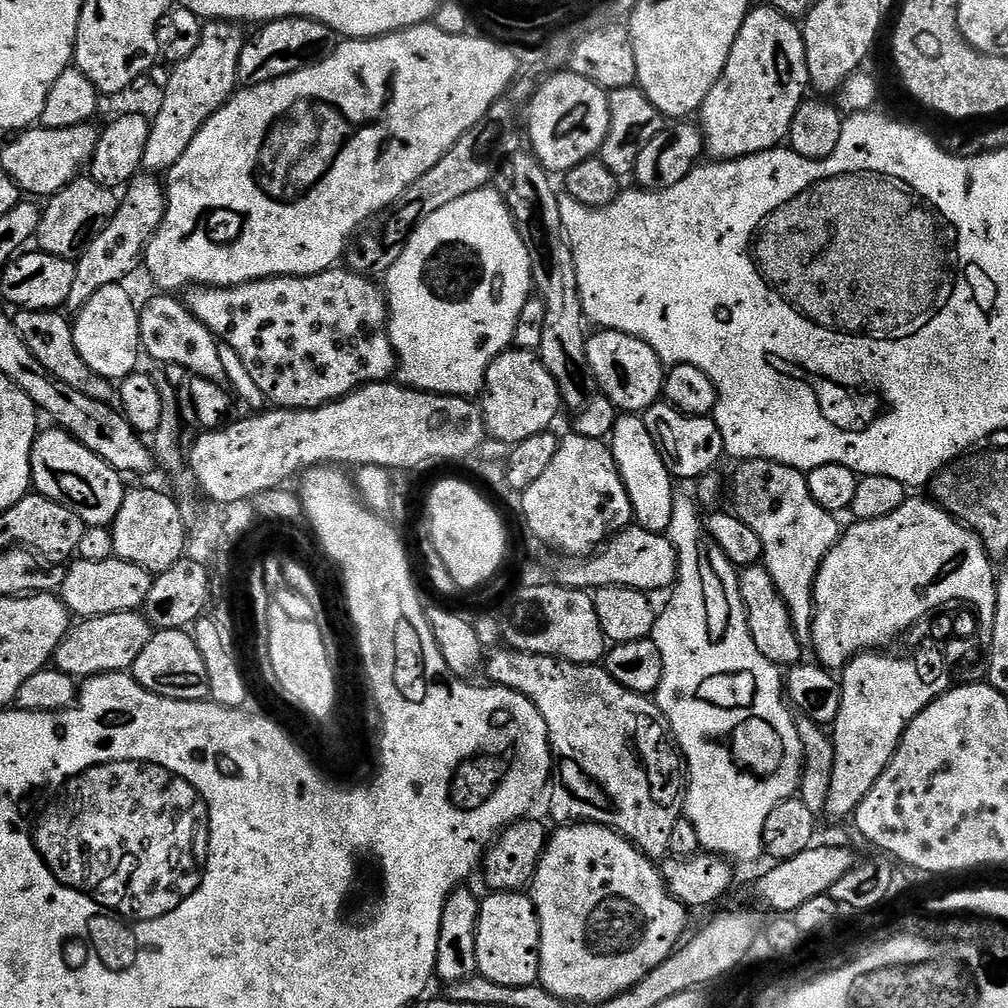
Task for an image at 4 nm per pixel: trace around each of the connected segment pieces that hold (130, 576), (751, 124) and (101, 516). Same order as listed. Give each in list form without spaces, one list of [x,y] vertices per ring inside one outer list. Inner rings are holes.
[[[76,558],[67,565],[58,595],[76,618],[134,612],[143,609],[153,579],[153,573],[142,566],[134,566],[134,562],[115,558],[106,562],[86,562]]]
[[[771,6],[765,8],[753,7],[747,18],[744,20],[742,30],[738,30],[738,38],[734,38],[734,46],[730,50],[730,58],[726,58],[726,66],[722,70],[722,74],[718,78],[718,82],[714,82],[714,86],[710,90],[710,94],[706,94],[704,104],[698,113],[698,123],[700,131],[704,133],[704,152],[711,157],[713,161],[718,160],[737,160],[743,156],[750,154],[758,154],[759,152],[768,152],[772,148],[781,147],[788,139],[788,131],[790,130],[790,122],[794,118],[794,114],[798,110],[798,106],[806,99],[806,93],[809,91],[810,85],[808,80],[806,50],[804,49],[803,34],[801,25],[797,23],[793,17],[784,16],[778,9]]]
[[[48,426],[36,437],[32,447],[32,488],[54,502],[64,504],[89,528],[106,528],[122,506],[126,491],[121,473],[98,458],[82,442],[78,442],[63,428]]]

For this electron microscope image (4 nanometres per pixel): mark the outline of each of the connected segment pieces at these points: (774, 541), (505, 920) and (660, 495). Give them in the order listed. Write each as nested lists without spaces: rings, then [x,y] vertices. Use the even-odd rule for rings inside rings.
[[[746,460],[737,468],[740,469],[732,476],[731,507],[738,519],[758,534],[764,551],[764,569],[774,578],[774,586],[778,586],[778,594],[782,594],[790,610],[798,638],[811,641],[814,582],[826,554],[840,541],[842,524],[833,513],[814,502],[807,475],[797,468],[773,460]]]
[[[492,892],[480,900],[476,927],[476,970],[498,986],[530,986],[540,978],[540,923],[531,895]]]
[[[620,414],[614,422],[614,430],[610,437],[612,457],[618,466],[618,474],[626,486],[626,494],[630,498],[630,506],[635,523],[647,532],[667,533],[670,526],[670,514],[676,501],[677,489],[672,489],[674,478],[670,470],[666,470],[666,462],[662,462],[662,454],[650,434],[646,430],[646,422],[640,414]]]

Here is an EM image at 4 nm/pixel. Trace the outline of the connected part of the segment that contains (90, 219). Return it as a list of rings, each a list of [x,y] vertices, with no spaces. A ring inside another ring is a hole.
[[[84,174],[71,180],[65,188],[47,197],[34,237],[35,247],[63,260],[75,261],[81,252],[88,249],[88,243],[107,226],[110,218],[114,218],[117,203],[117,193],[94,182],[91,176]]]

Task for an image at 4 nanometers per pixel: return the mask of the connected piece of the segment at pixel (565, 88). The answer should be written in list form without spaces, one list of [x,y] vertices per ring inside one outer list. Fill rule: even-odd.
[[[567,70],[553,72],[539,81],[526,105],[527,112],[531,155],[550,174],[569,172],[578,162],[597,155],[610,130],[608,93],[594,82],[578,78],[578,74]]]

